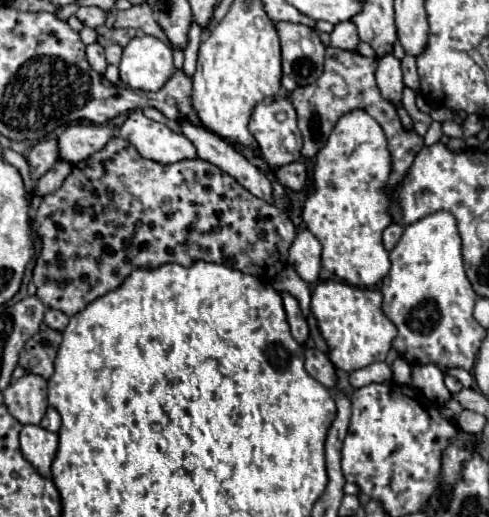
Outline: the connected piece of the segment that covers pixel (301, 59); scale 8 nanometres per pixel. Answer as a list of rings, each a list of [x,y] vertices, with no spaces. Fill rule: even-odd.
[[[277,22],[275,30],[281,40],[281,60],[283,60],[283,88],[295,90],[299,86],[313,84],[323,74],[323,54],[325,44],[319,40],[319,34],[305,24],[293,22]]]

